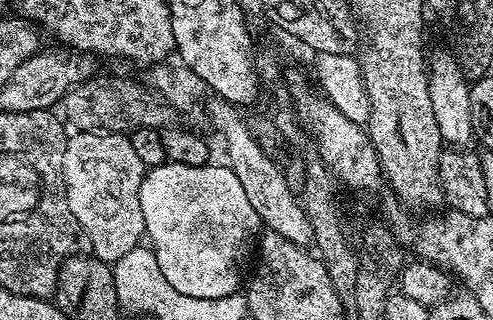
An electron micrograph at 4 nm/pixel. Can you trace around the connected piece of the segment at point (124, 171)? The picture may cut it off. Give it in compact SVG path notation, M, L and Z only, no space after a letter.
M73 132L64 142L62 169L67 206L81 234L86 235L91 254L113 265L127 252L136 249L145 236L138 191L141 190L146 167L135 154L127 134Z

